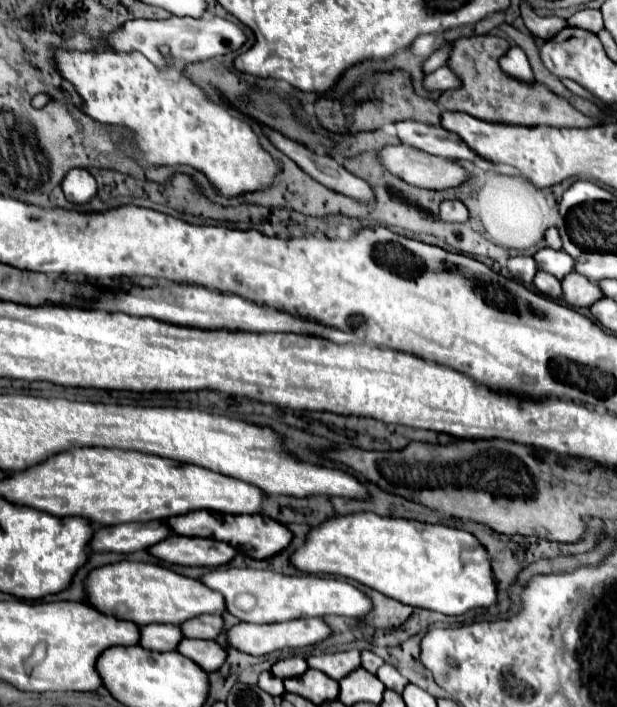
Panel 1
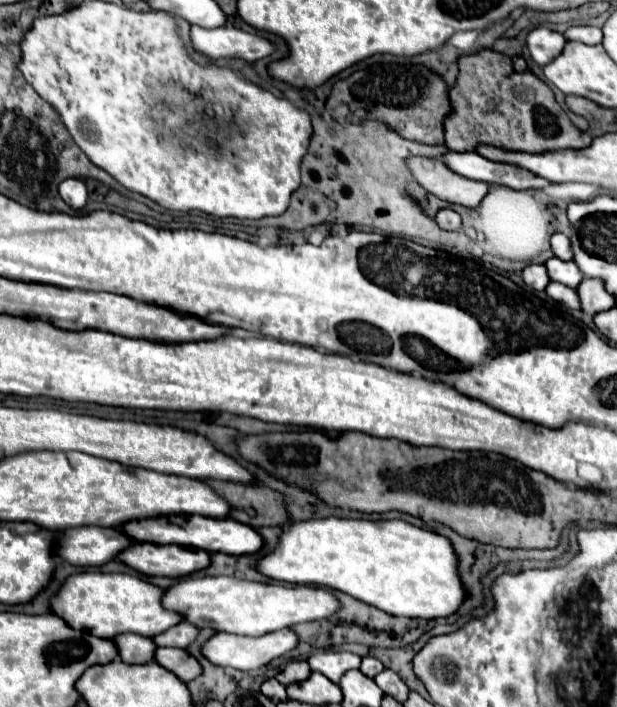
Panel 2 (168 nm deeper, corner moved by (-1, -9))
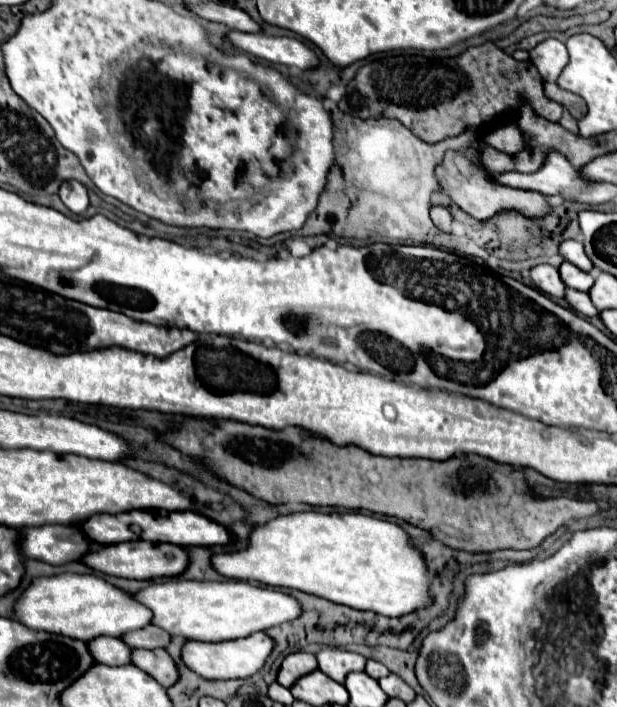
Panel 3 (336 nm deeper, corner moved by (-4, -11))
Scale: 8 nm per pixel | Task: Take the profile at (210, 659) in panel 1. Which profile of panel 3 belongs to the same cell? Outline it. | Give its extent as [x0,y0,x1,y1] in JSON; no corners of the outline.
[130,648,178,688]

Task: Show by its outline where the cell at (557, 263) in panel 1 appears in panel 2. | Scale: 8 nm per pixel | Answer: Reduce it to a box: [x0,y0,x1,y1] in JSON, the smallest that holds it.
[545,258,583,288]

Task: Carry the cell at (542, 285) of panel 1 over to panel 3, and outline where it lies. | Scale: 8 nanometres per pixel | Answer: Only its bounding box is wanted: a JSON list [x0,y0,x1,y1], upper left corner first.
[566,288,600,318]

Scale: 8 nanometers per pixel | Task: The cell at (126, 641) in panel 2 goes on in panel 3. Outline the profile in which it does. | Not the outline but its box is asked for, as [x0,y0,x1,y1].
[88,636,130,666]

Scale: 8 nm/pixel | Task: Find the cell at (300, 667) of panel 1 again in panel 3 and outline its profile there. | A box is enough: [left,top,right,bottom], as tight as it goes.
[278,652,318,688]

